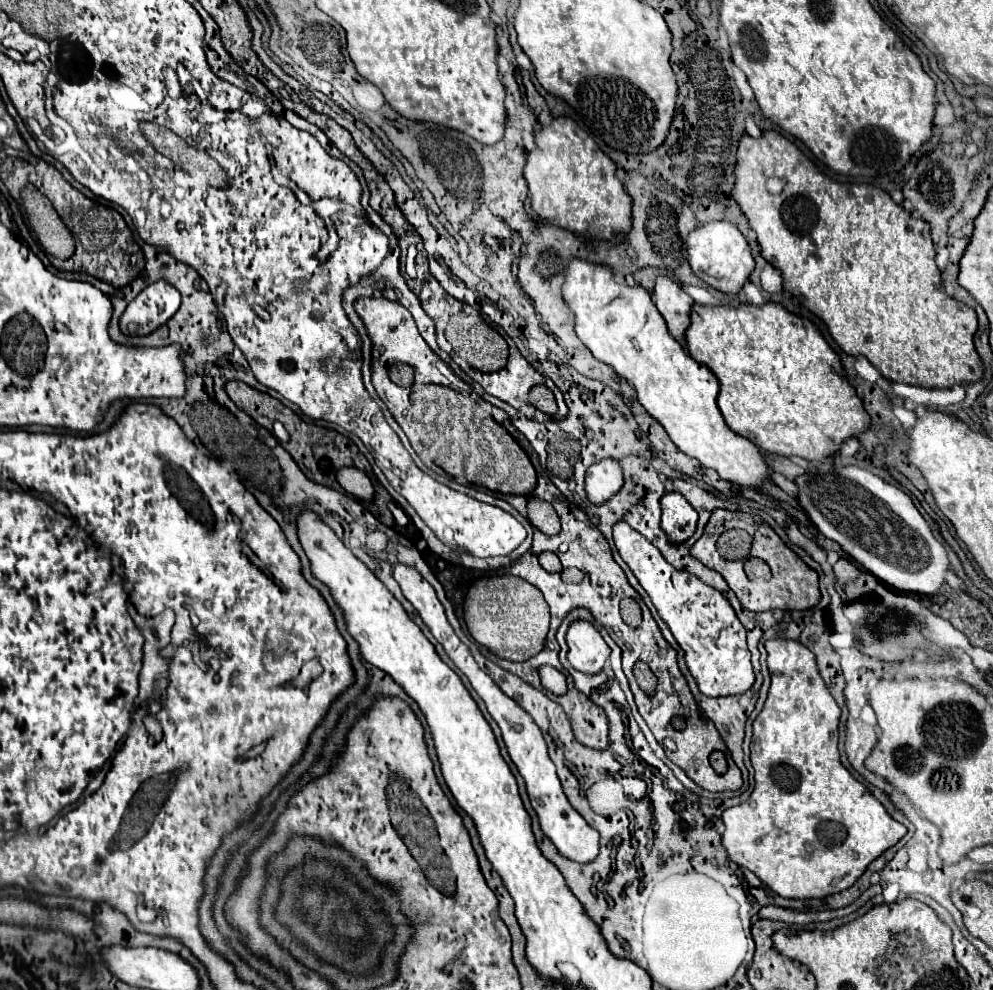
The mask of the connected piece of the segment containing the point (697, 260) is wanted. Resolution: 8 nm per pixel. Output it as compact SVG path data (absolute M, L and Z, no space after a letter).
M709 222L699 226L689 234L687 246L689 246L687 252L689 252L689 264L693 274L701 278L705 284L709 284L711 288L721 290L725 294L737 294L755 268L755 260L751 256L747 240L729 222Z

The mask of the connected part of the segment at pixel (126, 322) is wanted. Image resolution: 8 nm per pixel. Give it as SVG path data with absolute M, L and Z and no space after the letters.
M165 282L147 286L129 306L125 308L119 328L127 336L147 336L163 326L181 304L179 292Z

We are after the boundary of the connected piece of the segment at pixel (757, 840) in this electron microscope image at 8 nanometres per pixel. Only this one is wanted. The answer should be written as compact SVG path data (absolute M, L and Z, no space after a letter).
M775 638L775 640L767 640L765 642L765 648L767 648L767 668L771 672L771 688L769 688L769 696L765 700L765 706L761 710L761 714L755 718L753 722L753 742L751 742L751 764L753 764L753 770L755 770L755 788L749 796L747 802L739 804L739 806L733 806L733 808L727 808L723 812L723 824L725 824L725 832L723 832L723 848L727 850L727 858L739 866L745 866L749 868L755 876L761 878L761 882L765 886L769 886L775 894L779 894L781 898L799 898L799 900L805 900L805 898L825 898L829 894L835 894L835 892L841 892L849 886L855 884L855 880L865 872L865 868L875 860L879 858L887 848L895 846L907 832L907 828L899 822L895 822L887 812L885 808L881 806L879 800L873 798L873 794L861 784L857 782L851 772L839 762L839 750L837 750L837 724L839 724L839 716L841 716L841 710L837 706L837 702L831 698L817 666L815 666L815 656L801 644L801 642L795 642L795 640L783 640L783 638Z

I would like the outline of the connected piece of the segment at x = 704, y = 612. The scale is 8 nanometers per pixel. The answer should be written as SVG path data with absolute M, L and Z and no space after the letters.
M637 530L635 534L613 534L613 538L621 558L645 588L661 620L669 626L677 644L683 648L687 668L697 680L699 690L705 696L735 696L747 692L755 682L751 654L745 644L745 628L727 598L703 584L697 576L675 570Z

